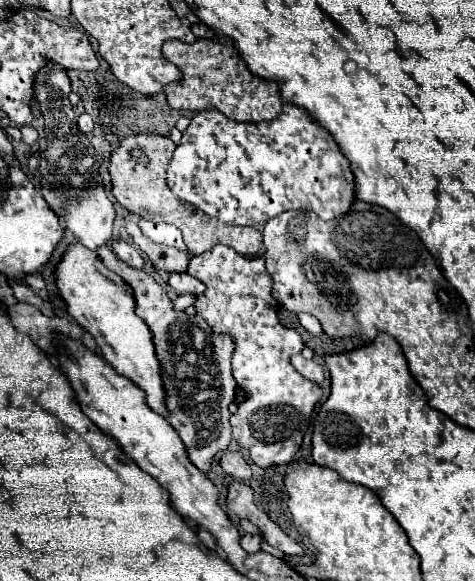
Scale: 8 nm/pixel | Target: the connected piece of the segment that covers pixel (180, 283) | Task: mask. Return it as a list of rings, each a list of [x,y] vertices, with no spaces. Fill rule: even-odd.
[[[171,274],[169,286],[171,286],[177,294],[185,294],[185,292],[201,294],[201,292],[205,292],[205,284],[201,284],[197,278],[193,278],[193,276],[189,276],[189,274]]]

